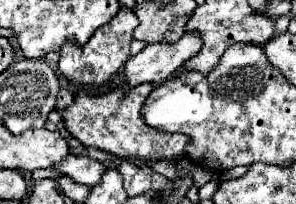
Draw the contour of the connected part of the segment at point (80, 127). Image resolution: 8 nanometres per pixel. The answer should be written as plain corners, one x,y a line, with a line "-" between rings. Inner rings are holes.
141,84
129,90
125,98
117,100
117,90
101,94
101,96
87,96
85,92
79,92
75,96
75,102
61,112
65,120
65,128
85,146
95,146
103,152
111,152
121,158
139,158
147,162
157,162
157,160
177,160
187,156
185,148
189,148
189,138
185,134
169,134
169,132
159,132
143,122
141,108
151,94
153,86
151,84

